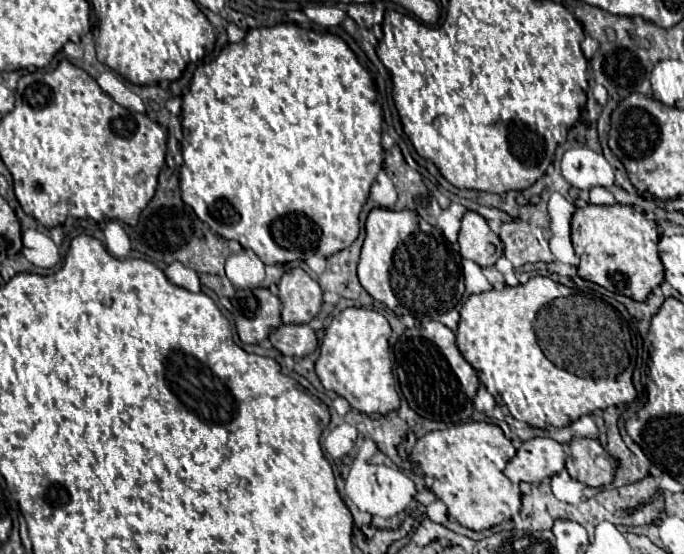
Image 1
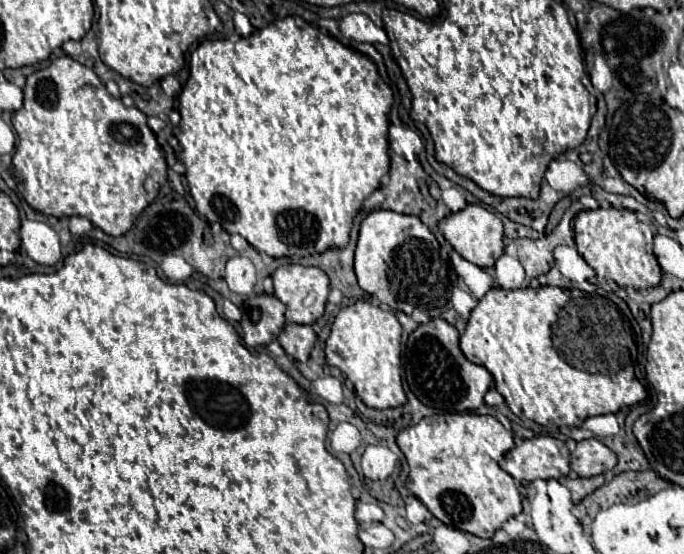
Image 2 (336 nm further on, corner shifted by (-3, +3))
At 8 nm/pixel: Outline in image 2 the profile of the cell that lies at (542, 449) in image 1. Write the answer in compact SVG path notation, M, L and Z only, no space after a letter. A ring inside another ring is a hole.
M534 437L522 441L500 461L500 467L516 481L560 479L570 471L570 451L554 437Z

